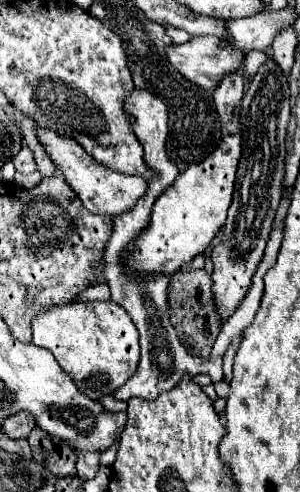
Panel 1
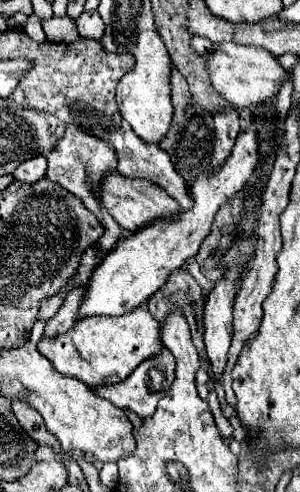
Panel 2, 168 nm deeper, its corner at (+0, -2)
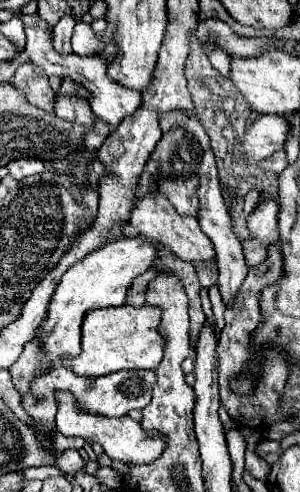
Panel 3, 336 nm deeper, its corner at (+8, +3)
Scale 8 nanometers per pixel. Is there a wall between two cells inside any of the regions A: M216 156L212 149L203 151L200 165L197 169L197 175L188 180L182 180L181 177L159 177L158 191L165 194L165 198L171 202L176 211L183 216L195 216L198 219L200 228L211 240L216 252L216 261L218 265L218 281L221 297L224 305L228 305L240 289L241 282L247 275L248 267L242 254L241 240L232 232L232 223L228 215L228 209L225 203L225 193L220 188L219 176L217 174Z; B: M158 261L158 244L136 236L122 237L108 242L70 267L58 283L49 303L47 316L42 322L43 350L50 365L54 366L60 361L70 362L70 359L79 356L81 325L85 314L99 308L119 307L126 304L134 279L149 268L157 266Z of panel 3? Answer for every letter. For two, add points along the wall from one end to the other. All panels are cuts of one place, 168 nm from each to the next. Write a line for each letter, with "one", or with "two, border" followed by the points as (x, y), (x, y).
A: two, border (198, 177), (196, 191), (198, 208), (196, 216)
B: one

